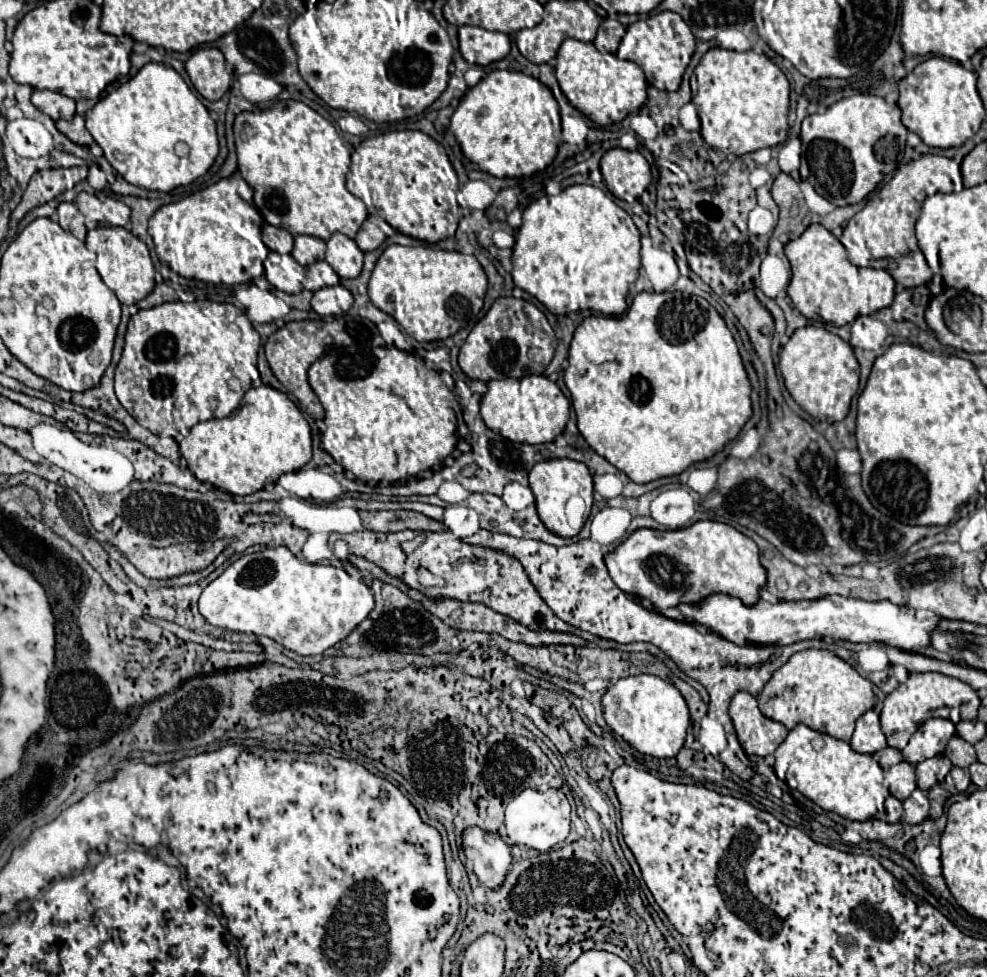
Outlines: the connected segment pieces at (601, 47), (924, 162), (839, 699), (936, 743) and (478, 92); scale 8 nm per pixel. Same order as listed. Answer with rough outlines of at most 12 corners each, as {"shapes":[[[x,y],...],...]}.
{"shapes":[[[603,20],[593,40],[599,52],[615,54],[625,34],[619,20]],[[925,154],[843,230],[849,262],[905,288],[931,280],[915,238],[927,196],[963,189],[960,165]],[[831,652],[793,654],[767,718],[849,742],[875,686]],[[929,718],[901,750],[915,766],[941,754],[953,734],[951,720]],[[493,70],[451,116],[463,156],[497,178],[549,166],[553,94]]]}

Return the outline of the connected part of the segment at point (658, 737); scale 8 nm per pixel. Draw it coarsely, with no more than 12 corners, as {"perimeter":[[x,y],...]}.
{"perimeter":[[627,676],[603,718],[627,744],[677,756],[689,710],[671,682]]}

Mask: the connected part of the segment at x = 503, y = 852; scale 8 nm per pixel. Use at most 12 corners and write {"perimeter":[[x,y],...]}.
{"perimeter":[[463,832],[467,860],[487,888],[511,866],[511,846],[499,834]]}

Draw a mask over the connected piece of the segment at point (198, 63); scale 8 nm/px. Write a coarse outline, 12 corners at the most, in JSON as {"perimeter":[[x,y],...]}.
{"perimeter":[[199,48],[185,62],[195,90],[219,100],[231,82],[225,56]]}

